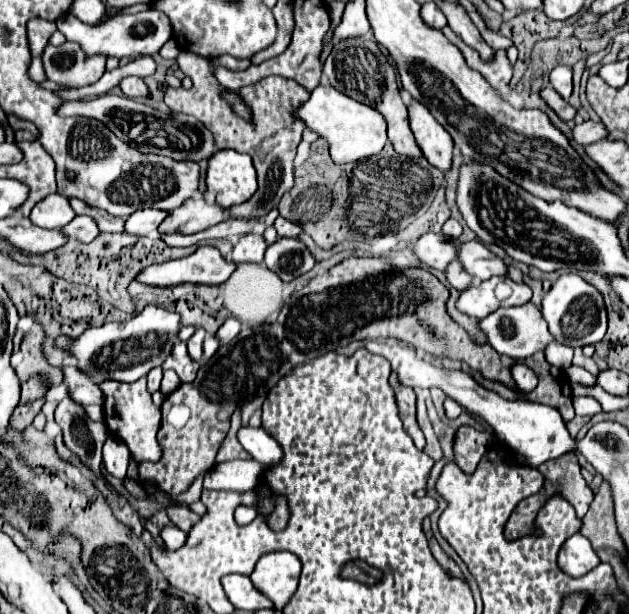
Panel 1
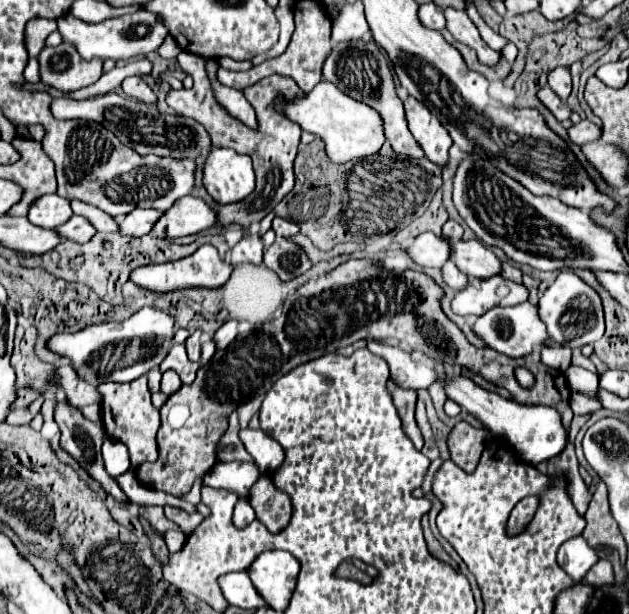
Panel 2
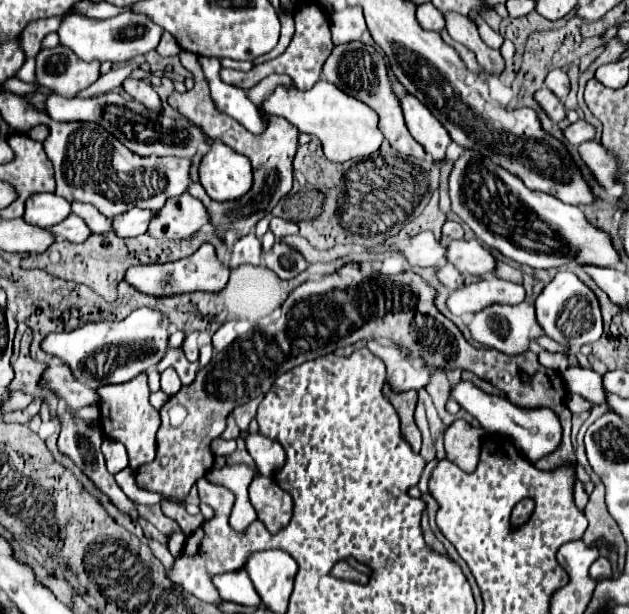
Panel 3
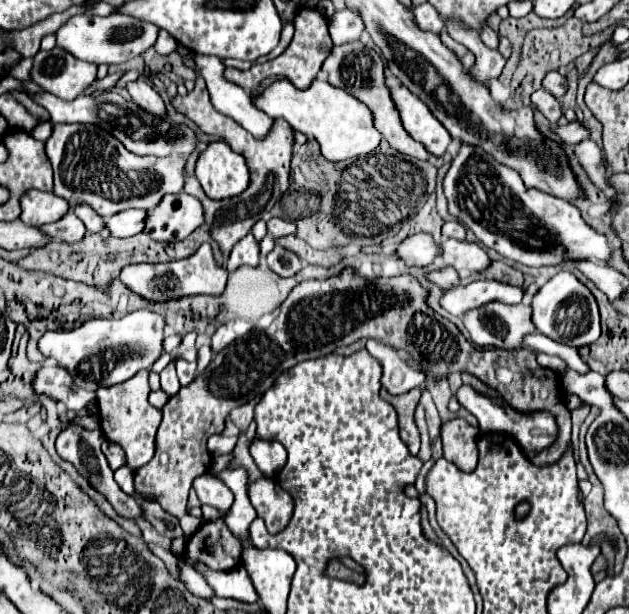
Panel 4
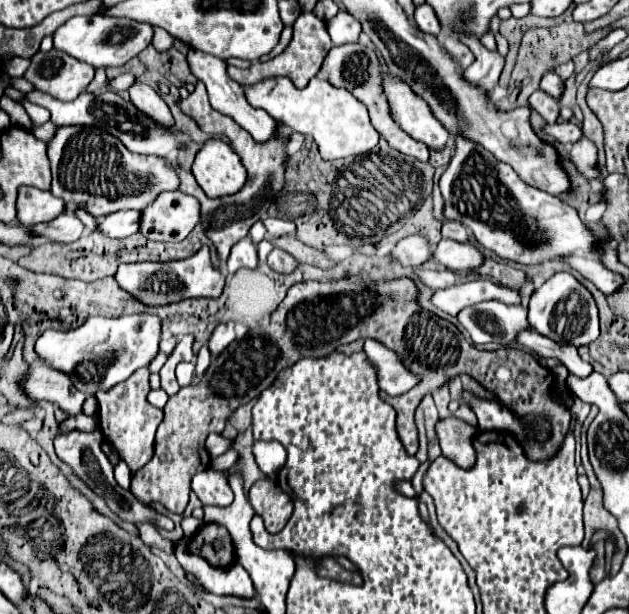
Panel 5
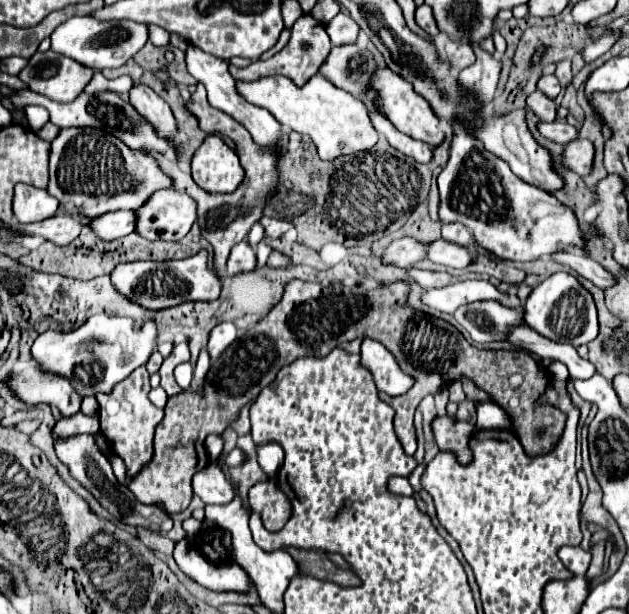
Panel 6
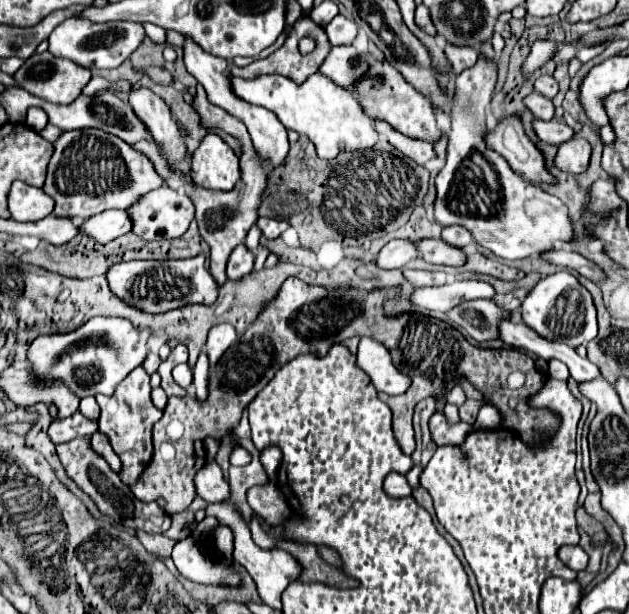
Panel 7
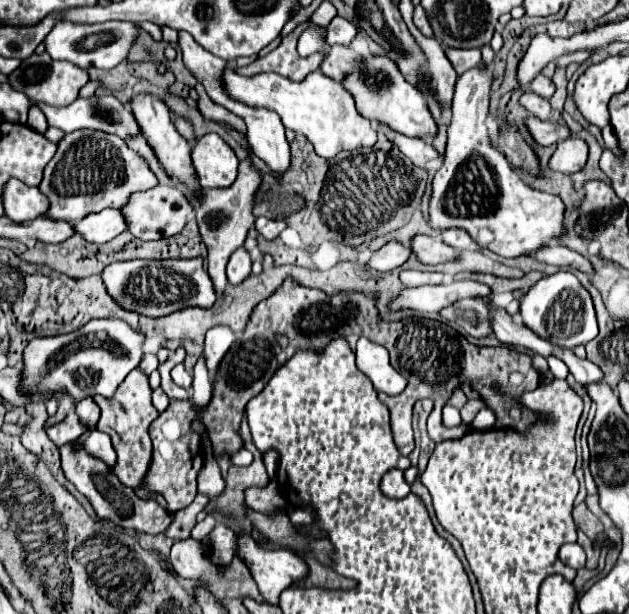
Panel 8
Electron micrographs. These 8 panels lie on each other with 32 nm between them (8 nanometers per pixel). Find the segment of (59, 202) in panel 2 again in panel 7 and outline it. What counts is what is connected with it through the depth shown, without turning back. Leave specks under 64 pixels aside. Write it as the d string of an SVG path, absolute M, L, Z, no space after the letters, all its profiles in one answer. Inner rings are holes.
M14 182L10 196L8 196L8 208L14 220L18 222L36 222L52 214L52 198L42 190L28 186L24 182Z

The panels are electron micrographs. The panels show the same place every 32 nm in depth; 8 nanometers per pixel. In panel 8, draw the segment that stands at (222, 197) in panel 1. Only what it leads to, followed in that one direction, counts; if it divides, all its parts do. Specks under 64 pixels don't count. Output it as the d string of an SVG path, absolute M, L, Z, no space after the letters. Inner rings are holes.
M206 134L198 140L192 164L202 188L230 188L238 176L238 158L218 134Z

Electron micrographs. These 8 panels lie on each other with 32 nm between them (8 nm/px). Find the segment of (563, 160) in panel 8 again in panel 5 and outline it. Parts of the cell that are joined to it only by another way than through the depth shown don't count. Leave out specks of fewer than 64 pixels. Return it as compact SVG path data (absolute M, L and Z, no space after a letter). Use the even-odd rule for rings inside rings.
M582 138L578 140L572 150L570 150L570 160L578 166L578 170L590 178L590 180L598 180L600 178L600 170L598 170L598 148L594 146L592 140Z

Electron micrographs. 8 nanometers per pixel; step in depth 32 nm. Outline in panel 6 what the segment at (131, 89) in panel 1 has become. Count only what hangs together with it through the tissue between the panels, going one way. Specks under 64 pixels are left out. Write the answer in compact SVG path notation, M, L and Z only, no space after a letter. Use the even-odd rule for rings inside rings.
M134 84L130 88L130 104L156 128L162 138L176 136L176 120L170 112L170 106L148 86Z

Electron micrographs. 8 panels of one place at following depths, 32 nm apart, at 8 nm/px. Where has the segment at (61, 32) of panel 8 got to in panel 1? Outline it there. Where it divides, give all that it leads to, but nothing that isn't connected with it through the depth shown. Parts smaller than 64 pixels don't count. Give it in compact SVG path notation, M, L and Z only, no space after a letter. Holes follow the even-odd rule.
M152 8L138 14L114 16L108 22L98 24L98 26L88 26L76 20L76 16L64 14L60 16L60 20L56 20L56 26L66 36L66 40L78 42L88 56L104 54L104 56L116 56L116 58L124 58L124 56L132 58L132 56L142 56L142 54L156 54L172 38L172 24L168 24L168 16Z

